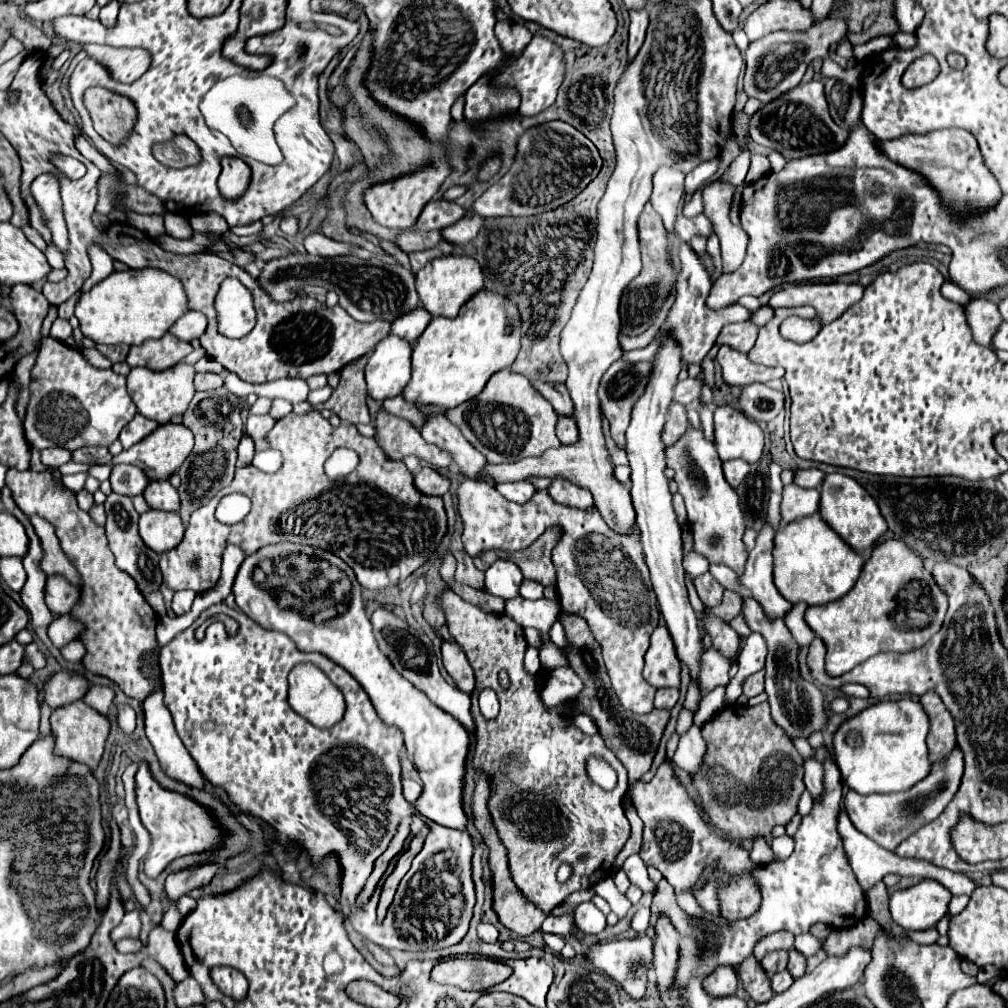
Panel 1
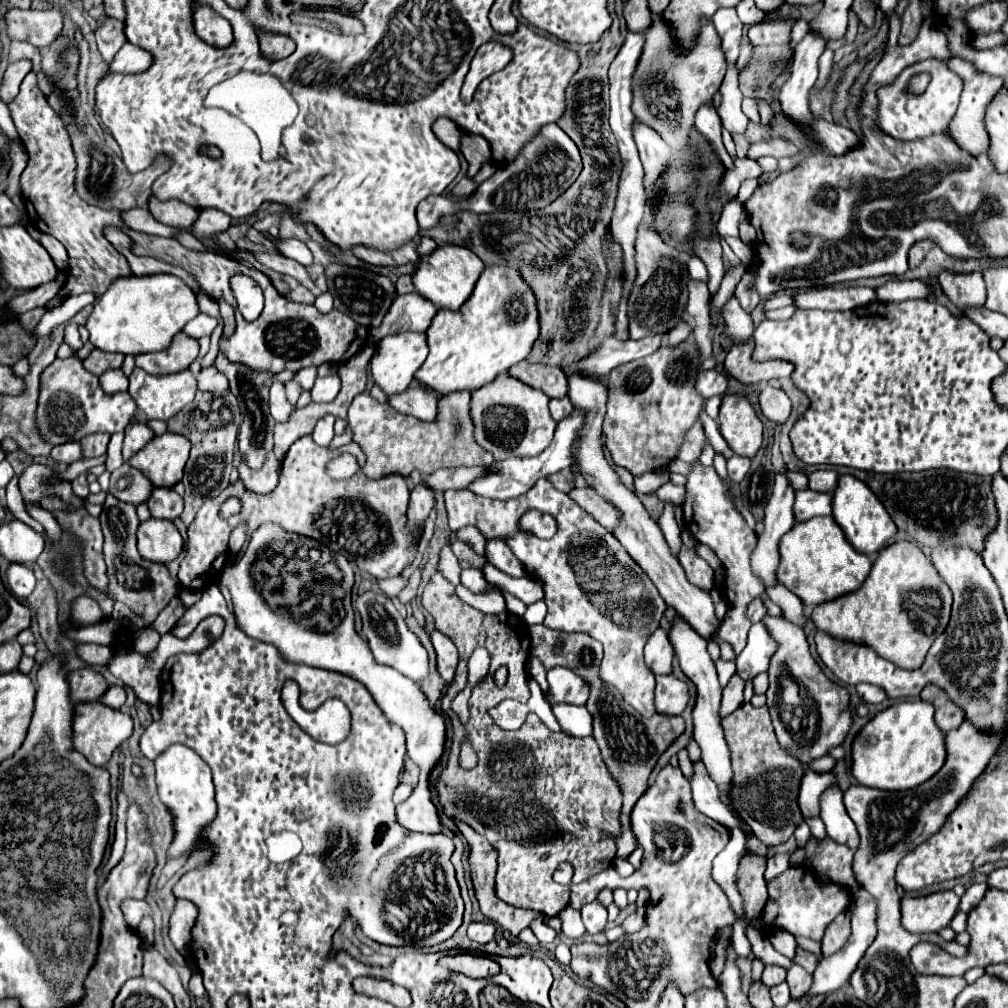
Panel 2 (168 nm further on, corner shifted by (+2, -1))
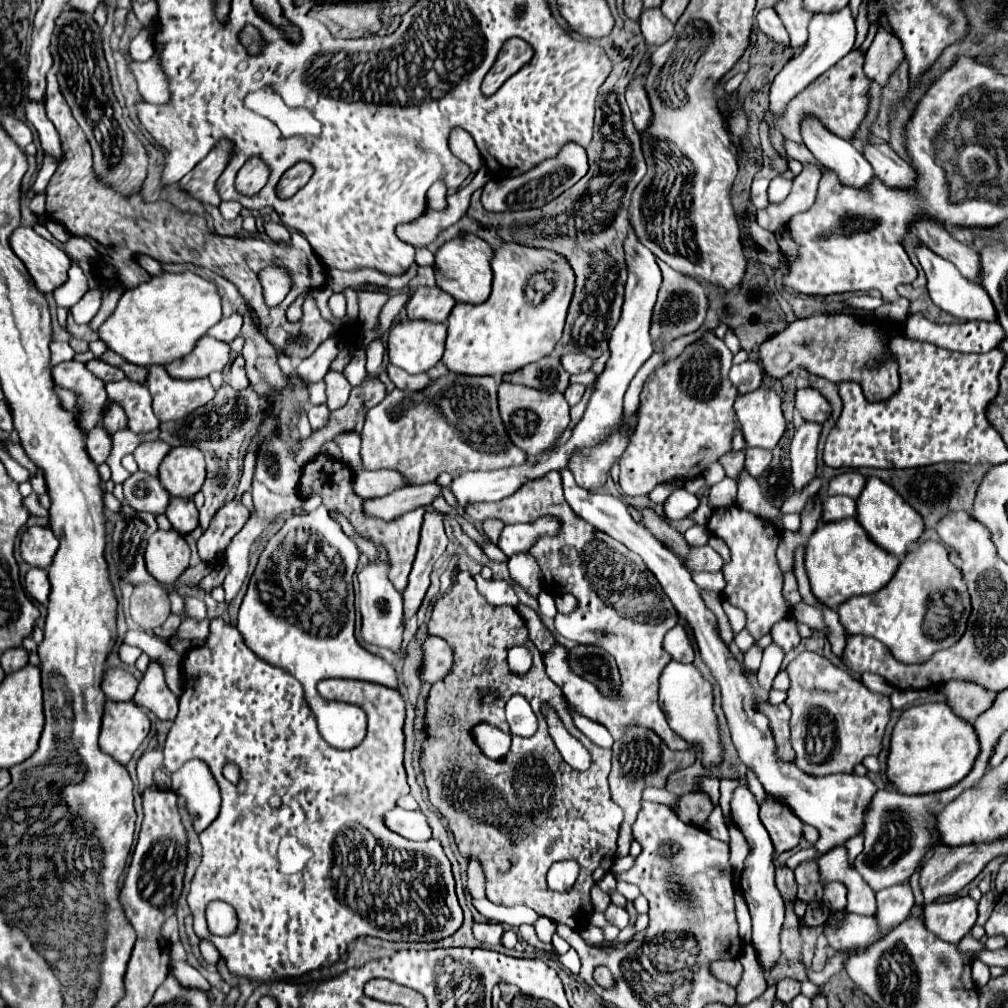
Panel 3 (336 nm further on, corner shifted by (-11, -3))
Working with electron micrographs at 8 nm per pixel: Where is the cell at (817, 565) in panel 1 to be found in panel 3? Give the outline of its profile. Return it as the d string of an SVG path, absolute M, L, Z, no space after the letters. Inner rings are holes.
M856 517L820 525L806 545L806 573L810 577L816 599L836 609L856 595L870 595L880 591L894 577L900 559L878 547L856 521Z

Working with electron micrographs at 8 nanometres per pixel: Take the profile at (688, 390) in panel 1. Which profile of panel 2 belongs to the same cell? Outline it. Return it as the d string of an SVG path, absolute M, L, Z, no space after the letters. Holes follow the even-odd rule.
M715 369L699 373L695 379L695 391L705 399L711 395L723 395L725 389L727 389L727 375Z

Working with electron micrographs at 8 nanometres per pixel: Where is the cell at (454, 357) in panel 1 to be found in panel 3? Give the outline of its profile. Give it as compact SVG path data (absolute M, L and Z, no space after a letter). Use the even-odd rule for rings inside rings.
M502 243L490 263L494 285L488 301L482 305L456 303L448 317L448 339L442 359L450 371L500 377L550 355L562 337L576 283L568 259L550 249Z

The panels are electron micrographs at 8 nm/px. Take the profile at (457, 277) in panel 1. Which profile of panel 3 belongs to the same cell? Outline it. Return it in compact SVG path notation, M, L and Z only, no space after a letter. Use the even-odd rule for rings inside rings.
M462 233L456 239L444 243L438 253L436 253L436 271L438 271L438 287L450 293L456 301L462 303L484 303L492 291L492 269L490 269L490 259L492 259L492 247L484 243L484 239L478 239L472 233Z

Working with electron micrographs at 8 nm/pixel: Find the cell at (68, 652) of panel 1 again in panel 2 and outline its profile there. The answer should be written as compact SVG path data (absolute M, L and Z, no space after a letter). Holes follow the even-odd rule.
M93 643L77 645L75 651L91 667L103 667L111 657L111 647L107 647L107 645L93 645Z

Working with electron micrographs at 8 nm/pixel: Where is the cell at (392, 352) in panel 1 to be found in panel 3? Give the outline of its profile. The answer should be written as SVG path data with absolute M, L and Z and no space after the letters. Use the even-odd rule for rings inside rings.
M404 319L390 329L390 363L408 373L426 373L444 353L446 325L422 319Z

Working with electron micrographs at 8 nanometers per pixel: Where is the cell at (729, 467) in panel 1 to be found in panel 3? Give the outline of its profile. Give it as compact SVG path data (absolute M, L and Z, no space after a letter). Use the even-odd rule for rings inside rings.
M752 447L746 449L746 471L752 477L758 477L768 467L770 461L772 461L772 451L768 451L768 449L752 449Z

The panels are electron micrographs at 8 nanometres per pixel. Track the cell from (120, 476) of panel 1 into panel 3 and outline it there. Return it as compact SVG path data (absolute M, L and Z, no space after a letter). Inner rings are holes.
M136 471L124 481L124 501L136 511L164 515L170 505L170 493L164 491L158 477Z

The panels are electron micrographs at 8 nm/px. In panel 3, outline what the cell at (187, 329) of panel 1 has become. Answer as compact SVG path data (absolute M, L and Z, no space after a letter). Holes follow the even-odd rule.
M234 313L234 315L230 315L230 317L222 317L222 321L216 323L216 325L208 331L208 335L214 337L214 339L232 343L234 337L240 333L240 327L242 327L242 315L240 315L240 313Z

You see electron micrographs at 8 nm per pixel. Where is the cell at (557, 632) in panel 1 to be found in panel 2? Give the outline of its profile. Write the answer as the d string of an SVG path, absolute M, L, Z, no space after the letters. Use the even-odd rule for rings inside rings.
M501 588L501 590L506 602L507 610L510 613L522 617L527 609L527 605L525 605L522 601L520 601L516 597L513 597L510 593L505 591L503 588Z

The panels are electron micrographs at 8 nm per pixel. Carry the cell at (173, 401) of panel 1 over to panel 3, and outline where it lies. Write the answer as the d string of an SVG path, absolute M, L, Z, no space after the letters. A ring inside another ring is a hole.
M150 367L146 387L152 395L154 415L160 421L182 419L194 409L212 401L216 395L208 379L180 381L170 377L164 367Z

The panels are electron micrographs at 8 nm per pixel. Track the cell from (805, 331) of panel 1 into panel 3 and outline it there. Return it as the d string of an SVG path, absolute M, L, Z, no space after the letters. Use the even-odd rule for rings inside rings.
M812 315L789 324L781 333L760 347L760 359L768 375L784 377L792 369L804 367L828 381L856 381L862 385L870 403L884 401L900 389L898 365L878 335L878 321L858 319L850 315Z

